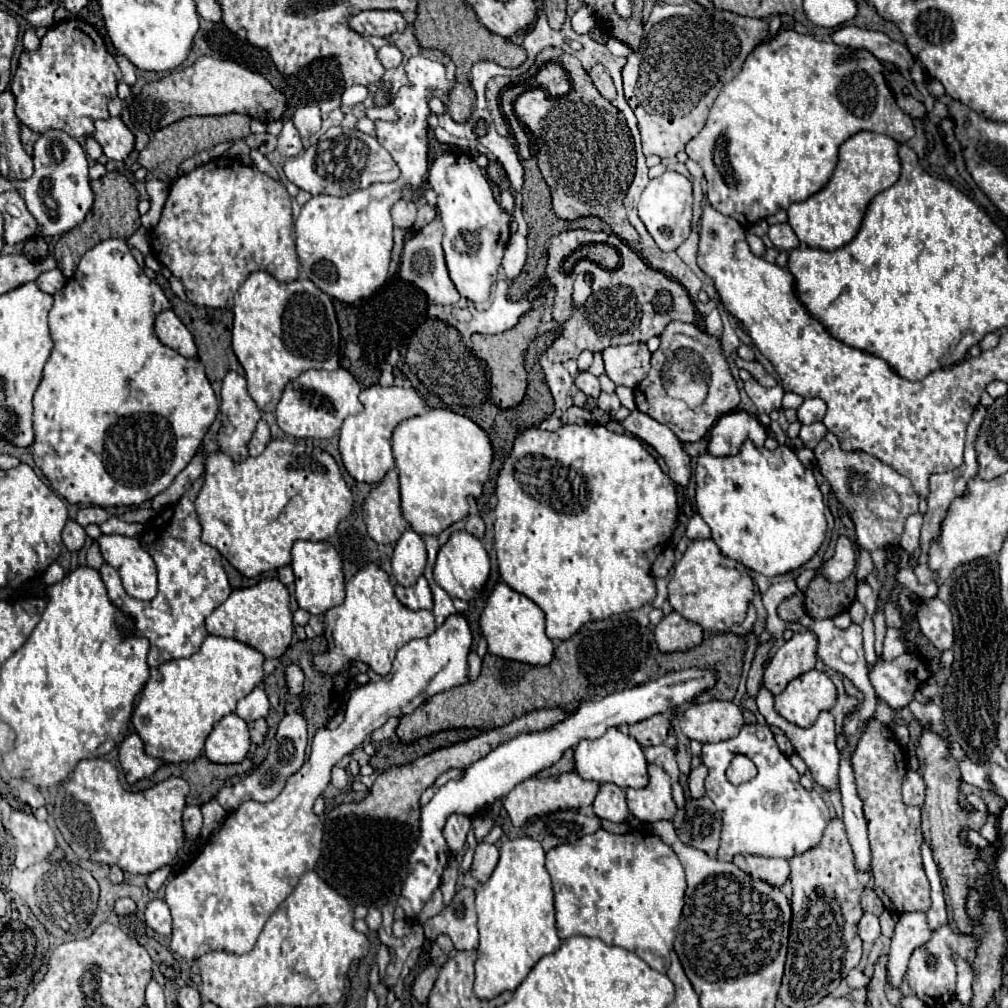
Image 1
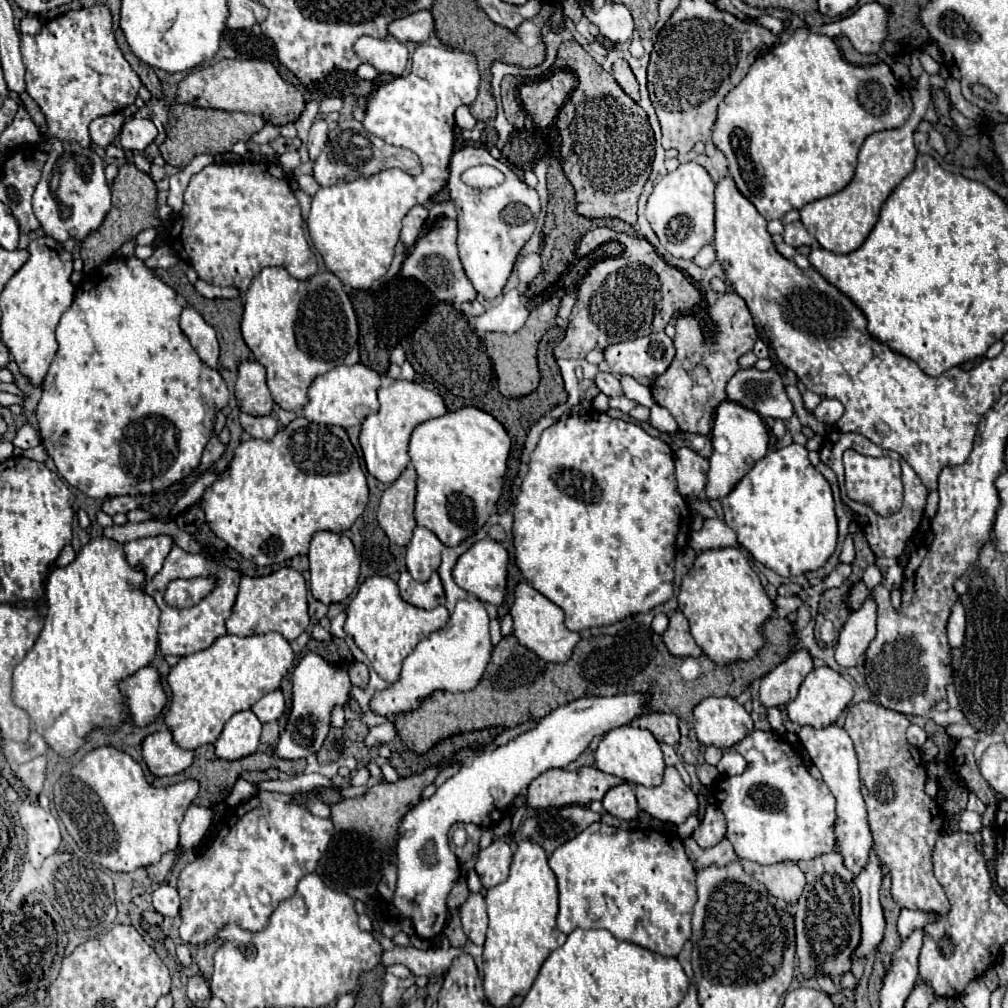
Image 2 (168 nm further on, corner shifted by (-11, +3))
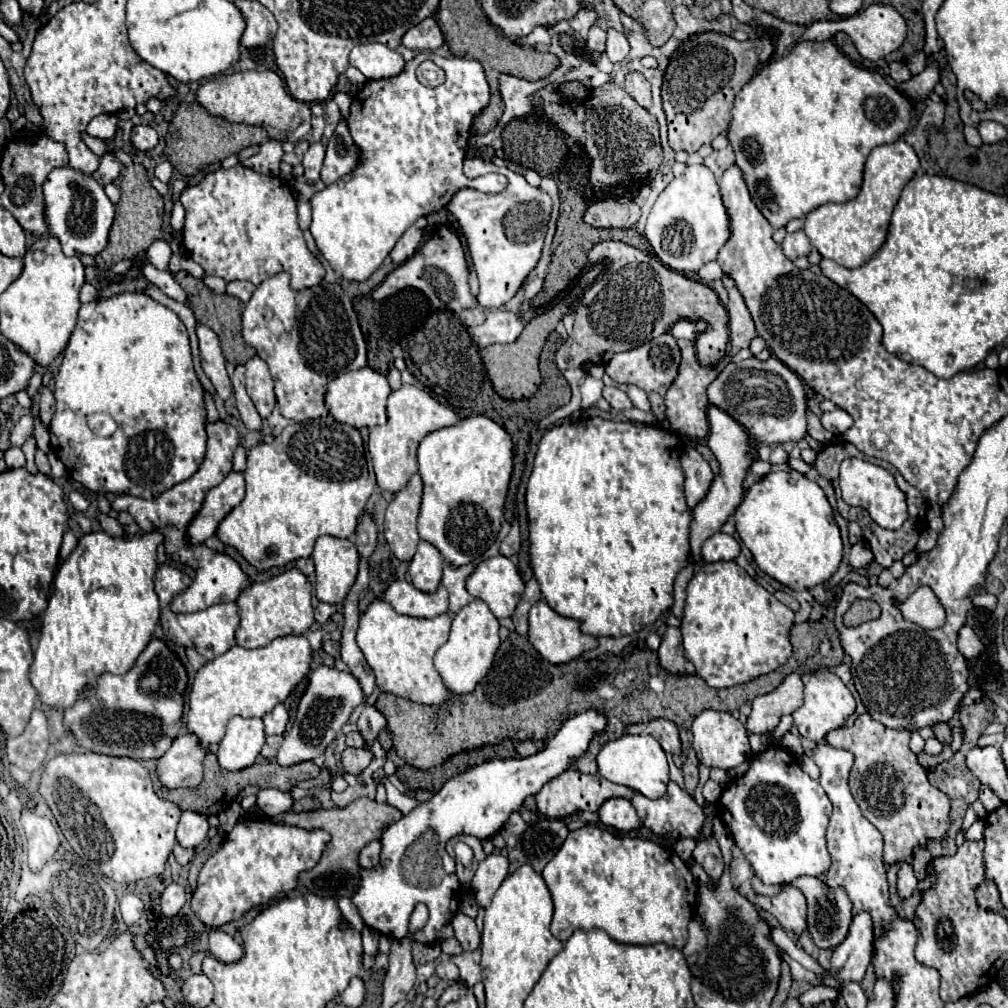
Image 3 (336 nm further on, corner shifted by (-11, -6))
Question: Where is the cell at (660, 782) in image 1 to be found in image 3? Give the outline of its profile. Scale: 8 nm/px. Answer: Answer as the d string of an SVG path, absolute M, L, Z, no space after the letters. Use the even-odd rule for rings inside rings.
M674 781L668 783L668 791L664 797L660 799L648 799L644 797L642 793L636 793L634 799L632 799L632 805L642 821L644 827L652 829L656 835L664 835L664 837L670 837L670 839L696 839L700 835L700 829L702 829L702 823L704 823L704 811L702 807L684 791L680 789Z

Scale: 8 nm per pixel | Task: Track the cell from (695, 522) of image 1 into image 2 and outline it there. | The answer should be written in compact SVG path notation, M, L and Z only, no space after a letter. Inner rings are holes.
M712 518L704 520L704 526L690 534L690 546L695 551L724 548L724 546L736 546L736 534L730 530L722 520Z

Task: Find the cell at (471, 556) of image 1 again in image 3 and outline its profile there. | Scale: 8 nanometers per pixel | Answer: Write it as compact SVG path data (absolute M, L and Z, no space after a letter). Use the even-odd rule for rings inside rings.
M504 555L482 561L468 577L466 589L472 597L482 599L490 611L502 619L512 617L522 593L524 581L518 567Z

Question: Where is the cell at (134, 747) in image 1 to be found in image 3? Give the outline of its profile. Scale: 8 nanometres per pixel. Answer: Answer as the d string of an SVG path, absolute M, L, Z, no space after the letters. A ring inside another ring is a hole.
M188 733L174 741L174 745L158 759L156 773L164 787L196 787L202 781L202 761L206 747Z

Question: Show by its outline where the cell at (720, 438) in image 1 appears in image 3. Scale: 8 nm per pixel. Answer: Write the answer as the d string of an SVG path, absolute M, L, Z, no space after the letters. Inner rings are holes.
M710 407L708 409L708 421L710 421L710 435L708 435L708 447L712 449L712 453L716 455L716 459L720 461L720 475L716 475L714 479L714 487L710 487L708 495L694 507L694 519L692 519L692 533L690 533L690 545L692 545L692 557L696 563L702 561L700 549L702 543L712 537L714 533L718 533L722 529L722 525L728 521L728 517L738 509L738 505L744 499L744 491L742 491L742 479L748 473L748 467L752 463L752 455L750 455L750 445L748 445L748 435L746 431L724 411L720 411L718 407Z

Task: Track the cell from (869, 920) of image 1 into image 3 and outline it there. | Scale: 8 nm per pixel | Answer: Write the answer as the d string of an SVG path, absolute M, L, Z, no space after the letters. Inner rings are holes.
M860 913L854 917L848 939L836 947L830 959L830 973L840 981L840 983L850 983L856 981L860 983L864 979L864 973L870 965L872 957L872 919L868 913Z

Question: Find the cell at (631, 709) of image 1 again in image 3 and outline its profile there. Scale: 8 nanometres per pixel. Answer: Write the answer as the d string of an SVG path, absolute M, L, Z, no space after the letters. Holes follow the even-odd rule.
M590 709L586 713L580 713L580 715L562 723L560 731L550 741L546 741L544 751L538 751L536 755L526 757L526 759L518 759L518 757L516 759L492 759L478 767L472 767L472 769L464 771L462 775L446 781L444 787L432 795L432 799L420 803L408 815L404 815L400 821L388 825L380 837L380 841L382 841L380 871L378 871L378 865L372 869L360 867L360 887L350 897L352 903L356 905L362 921L370 929L400 941L400 939L408 937L408 923L410 923L410 915L412 915L414 907L418 903L424 903L430 911L430 919L428 919L426 927L416 931L414 935L410 935L410 939L420 941L420 943L434 943L438 939L440 929L446 923L450 923L450 919L458 911L458 903L460 903L460 897L458 897L460 883L454 875L454 859L446 853L446 843L456 835L474 835L478 839L490 839L492 835L496 835L500 831L500 827L508 821L510 813L520 811L520 805L524 803L524 799L528 795L536 795L544 783L548 783L550 779L564 773L572 765L572 761L576 761L588 749L590 739L596 733L600 733L604 727L606 727L606 717L600 715L598 711Z

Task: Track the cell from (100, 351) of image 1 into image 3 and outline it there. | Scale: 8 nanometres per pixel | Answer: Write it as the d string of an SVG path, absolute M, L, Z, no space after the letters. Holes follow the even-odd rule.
M122 293L104 301L94 301L94 303L86 303L80 307L78 313L78 325L68 341L66 353L64 353L64 361L60 365L60 371L56 375L56 385L54 385L54 397L56 397L56 413L52 417L50 423L50 445L52 451L56 453L56 457L66 465L68 475L76 481L80 481L82 485L86 485L92 491L98 493L106 493L106 495L134 495L134 497L144 497L144 499L152 499L160 493L164 493L166 489L174 487L180 481L186 481L188 477L192 477L206 453L206 431L204 431L204 423L206 423L206 407L204 407L204 389L194 373L192 367L192 353L190 353L190 341L188 341L188 331L184 327L184 323L180 321L180 317L170 311L168 307L152 301L148 295L144 293ZM92 413L108 413L110 417L116 419L118 429L114 431L114 435L110 437L98 437L90 431L90 427L86 425L86 417Z

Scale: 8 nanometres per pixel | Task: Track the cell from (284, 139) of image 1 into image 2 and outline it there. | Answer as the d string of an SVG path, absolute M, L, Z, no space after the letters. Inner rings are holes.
M286 152L280 156L280 164L282 164L282 170L286 174L290 174L294 168L300 166L300 154L298 152Z

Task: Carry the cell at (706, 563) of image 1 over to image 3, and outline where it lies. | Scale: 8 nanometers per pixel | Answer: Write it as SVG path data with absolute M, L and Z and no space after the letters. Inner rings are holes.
M718 561L702 567L686 587L686 607L682 617L682 643L684 657L694 663L696 675L700 675L710 687L722 689L738 683L752 681L780 667L792 655L790 627L794 625L794 611L782 605L772 593L756 583L742 567L734 561Z

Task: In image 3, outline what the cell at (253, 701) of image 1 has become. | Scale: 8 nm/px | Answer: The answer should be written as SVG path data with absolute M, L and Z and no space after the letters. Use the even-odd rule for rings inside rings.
M280 703L276 705L270 713L266 713L262 717L264 725L266 725L266 735L284 735L286 725L288 725L288 711L286 707Z

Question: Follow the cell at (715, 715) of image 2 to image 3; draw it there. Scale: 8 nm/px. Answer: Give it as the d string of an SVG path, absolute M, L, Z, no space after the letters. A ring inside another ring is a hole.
M702 711L694 723L692 723L692 747L696 751L696 757L702 765L706 767L718 767L718 769L734 769L742 763L746 763L752 757L750 745L748 745L748 735L746 735L746 727L732 717L730 713L724 711Z

